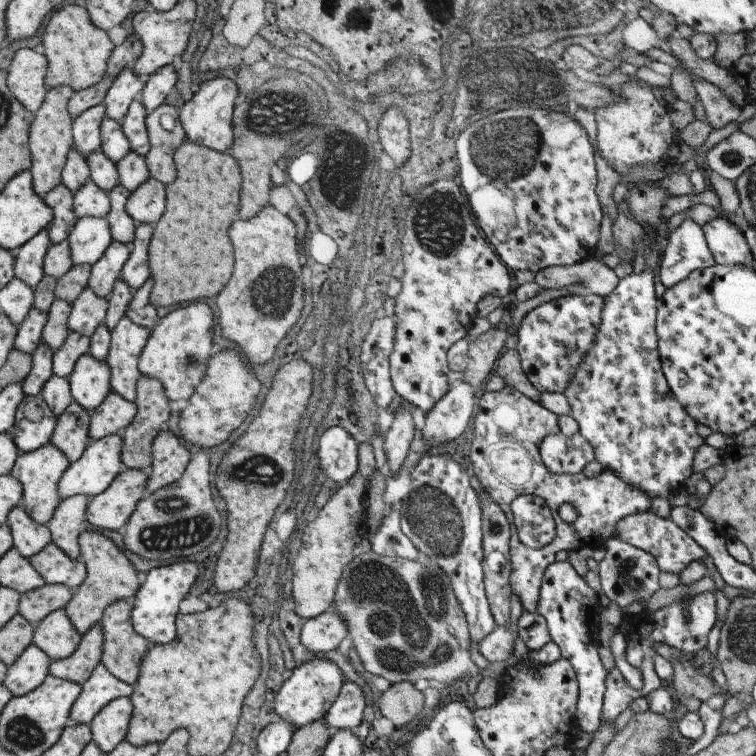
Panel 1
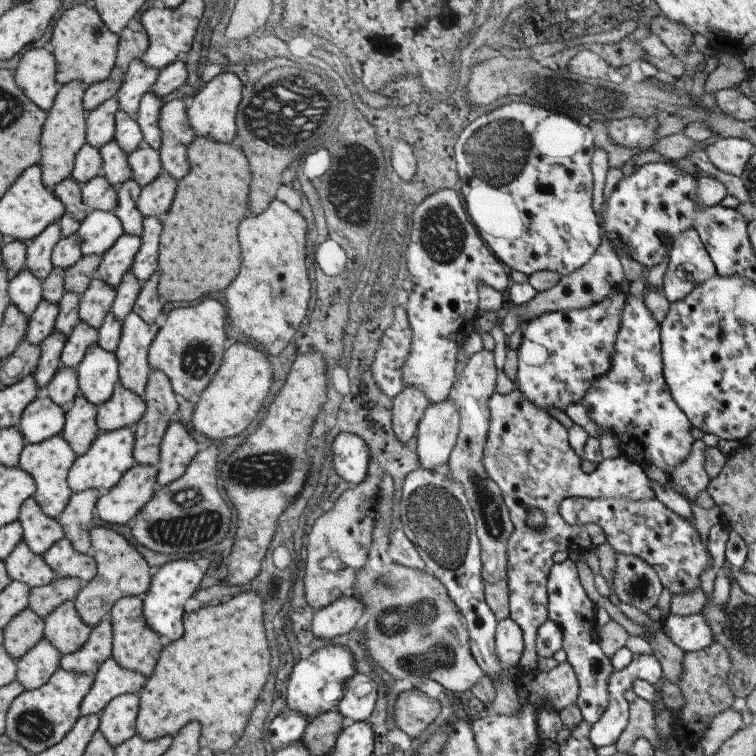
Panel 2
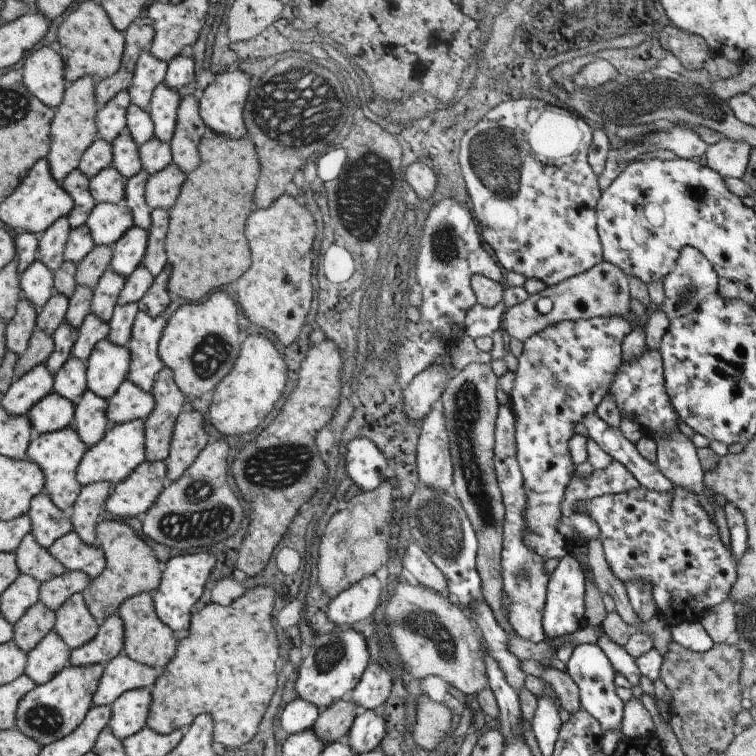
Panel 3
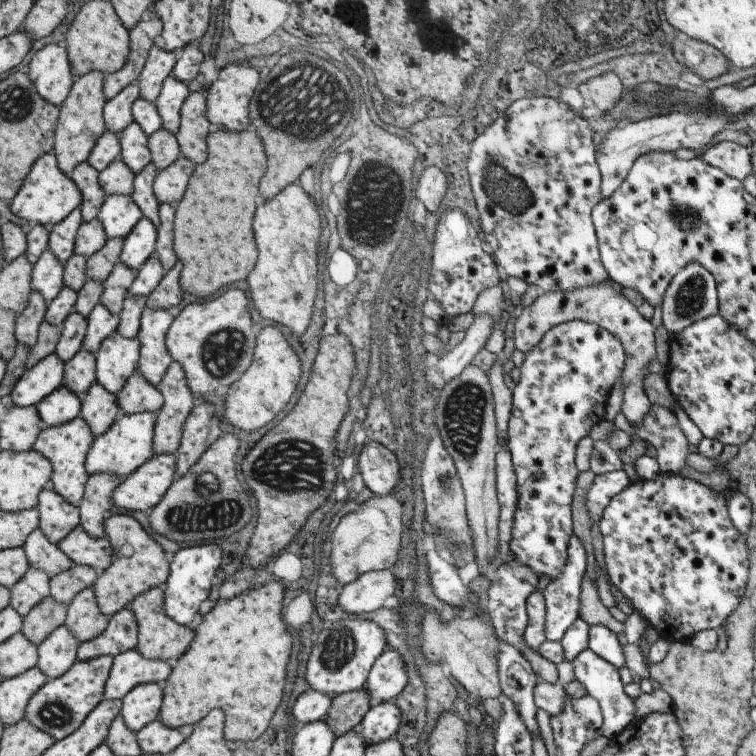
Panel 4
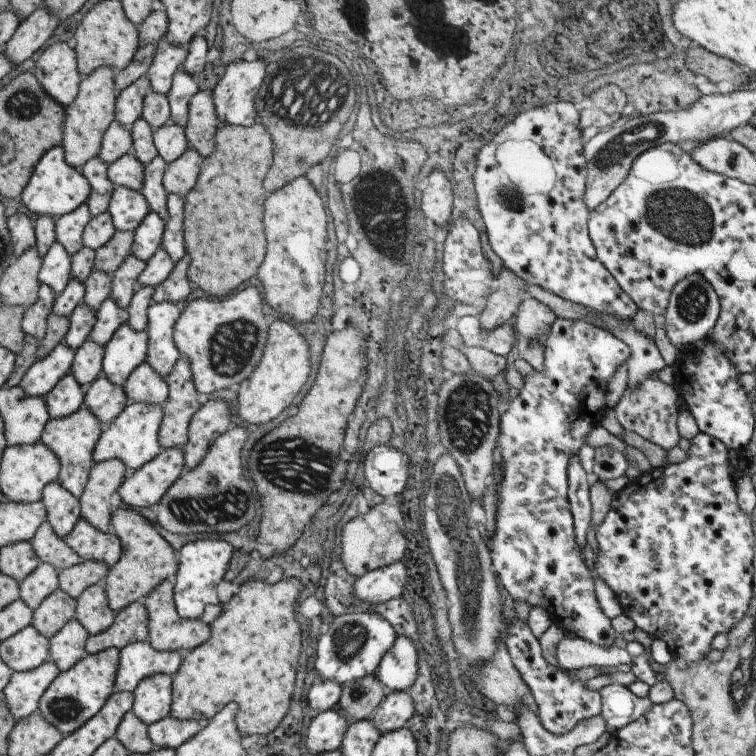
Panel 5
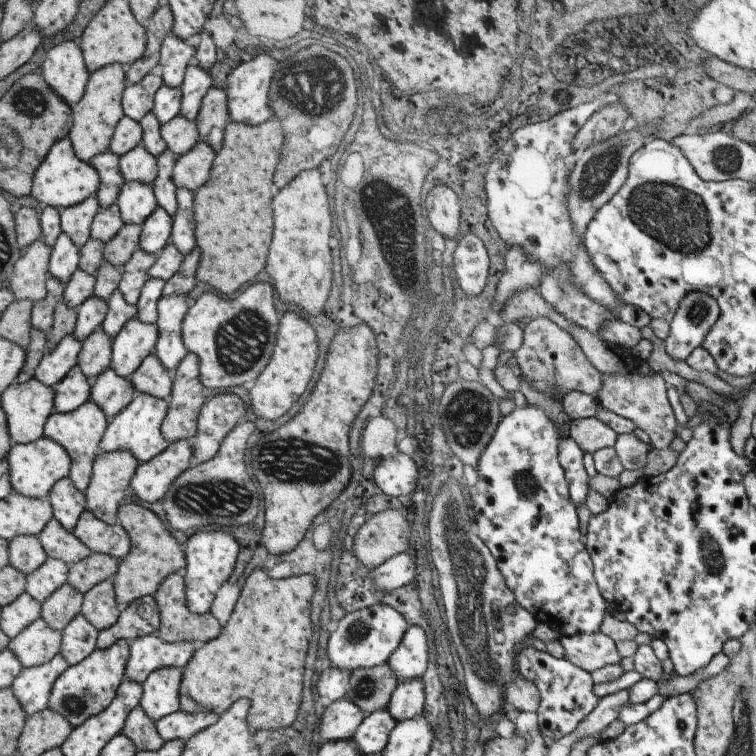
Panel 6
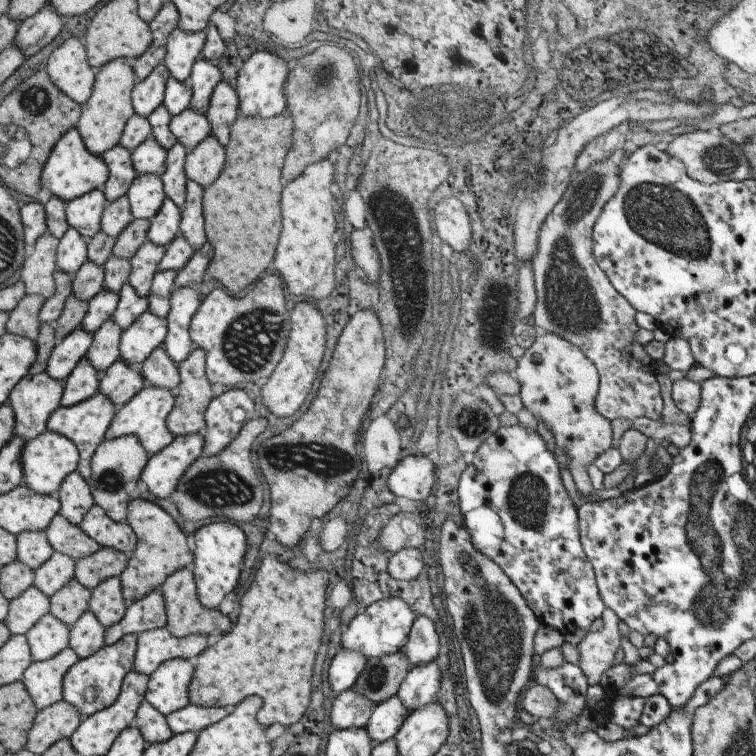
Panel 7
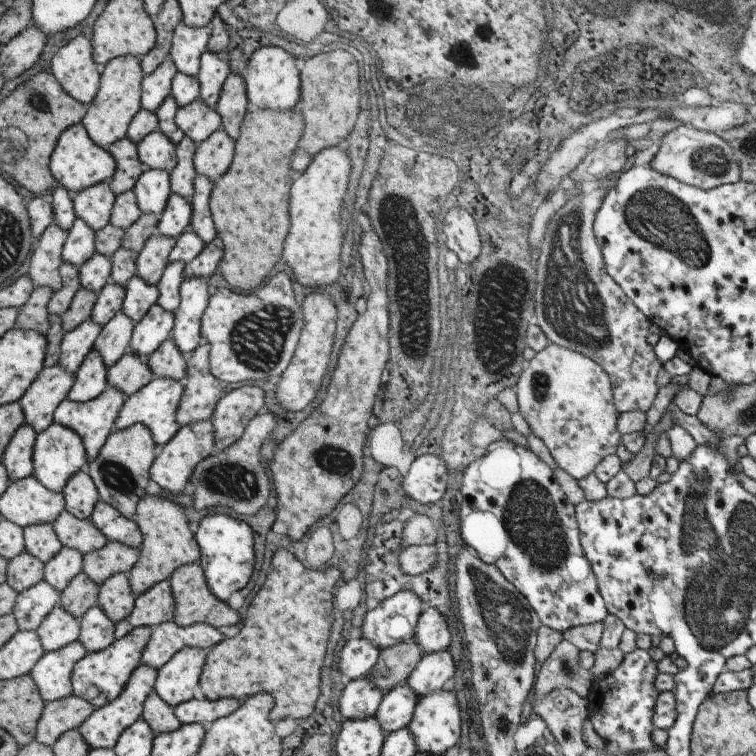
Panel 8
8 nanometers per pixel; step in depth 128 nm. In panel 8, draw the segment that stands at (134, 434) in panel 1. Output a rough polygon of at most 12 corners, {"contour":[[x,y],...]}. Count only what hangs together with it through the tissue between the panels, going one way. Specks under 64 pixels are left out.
{"contour":[[206,341],[187,355],[182,427],[213,414],[223,389]]}

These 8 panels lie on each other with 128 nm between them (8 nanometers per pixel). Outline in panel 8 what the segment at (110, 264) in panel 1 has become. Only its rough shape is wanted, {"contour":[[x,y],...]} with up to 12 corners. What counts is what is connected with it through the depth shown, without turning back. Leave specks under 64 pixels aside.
{"contour":[[171,193],[156,226],[178,237],[190,224],[190,200]]}

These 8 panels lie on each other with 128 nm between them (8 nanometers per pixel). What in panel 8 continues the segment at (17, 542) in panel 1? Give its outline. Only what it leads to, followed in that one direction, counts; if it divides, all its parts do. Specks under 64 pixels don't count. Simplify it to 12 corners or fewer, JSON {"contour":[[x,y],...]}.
{"contour":[[77,471],[62,488],[64,510],[89,519],[99,494]]}

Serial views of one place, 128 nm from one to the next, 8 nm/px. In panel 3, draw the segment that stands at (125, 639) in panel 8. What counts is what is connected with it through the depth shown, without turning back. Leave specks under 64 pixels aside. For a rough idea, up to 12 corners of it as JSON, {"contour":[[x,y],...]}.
{"contour":[[103,664],[62,668],[26,692],[15,726],[43,747],[73,732]]}

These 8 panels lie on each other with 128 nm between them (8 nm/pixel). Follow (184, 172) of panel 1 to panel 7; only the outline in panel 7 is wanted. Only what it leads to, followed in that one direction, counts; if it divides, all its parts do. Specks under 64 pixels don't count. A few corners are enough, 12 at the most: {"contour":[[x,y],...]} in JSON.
{"contour":[[241,114],[203,189],[205,279],[271,264],[291,118]]}

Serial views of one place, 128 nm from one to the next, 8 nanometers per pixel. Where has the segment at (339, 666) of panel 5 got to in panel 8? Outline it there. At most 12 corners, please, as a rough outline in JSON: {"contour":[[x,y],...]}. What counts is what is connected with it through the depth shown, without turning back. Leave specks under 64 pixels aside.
{"contour":[[397,591],[367,609],[354,635],[379,649],[407,642],[423,603]]}

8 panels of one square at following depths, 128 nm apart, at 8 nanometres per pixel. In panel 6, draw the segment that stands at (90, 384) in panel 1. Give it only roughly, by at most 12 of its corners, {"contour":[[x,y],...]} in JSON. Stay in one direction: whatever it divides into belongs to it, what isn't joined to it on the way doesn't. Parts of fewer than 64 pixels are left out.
{"contour":[[136,316],[111,341],[110,368],[129,378],[154,352],[155,323]]}

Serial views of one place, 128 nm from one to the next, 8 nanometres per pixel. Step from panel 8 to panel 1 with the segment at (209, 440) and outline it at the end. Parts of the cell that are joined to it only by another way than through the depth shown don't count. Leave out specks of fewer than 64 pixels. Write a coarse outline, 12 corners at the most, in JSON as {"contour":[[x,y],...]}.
{"contour":[[124,468],[87,501],[85,521],[117,530],[145,497],[146,470]]}

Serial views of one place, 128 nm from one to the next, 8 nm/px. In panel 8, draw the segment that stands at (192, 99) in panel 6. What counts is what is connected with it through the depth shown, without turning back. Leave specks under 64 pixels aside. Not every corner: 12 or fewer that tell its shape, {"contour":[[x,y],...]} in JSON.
{"contour":[[224,52],[201,53],[198,98],[214,108],[229,72]]}

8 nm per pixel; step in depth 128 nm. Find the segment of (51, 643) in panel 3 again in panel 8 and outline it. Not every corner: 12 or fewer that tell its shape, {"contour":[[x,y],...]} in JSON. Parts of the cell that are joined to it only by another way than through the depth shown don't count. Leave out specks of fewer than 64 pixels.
{"contour":[[98,605],[79,621],[81,646],[87,653],[107,648],[114,623]]}

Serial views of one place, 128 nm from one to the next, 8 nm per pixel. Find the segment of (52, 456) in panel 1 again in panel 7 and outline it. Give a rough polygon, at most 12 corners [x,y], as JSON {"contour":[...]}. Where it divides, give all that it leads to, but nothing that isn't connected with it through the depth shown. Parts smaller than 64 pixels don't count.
{"contour":[[96,392],[57,407],[46,430],[71,440],[76,471],[90,475],[95,448],[117,408]]}

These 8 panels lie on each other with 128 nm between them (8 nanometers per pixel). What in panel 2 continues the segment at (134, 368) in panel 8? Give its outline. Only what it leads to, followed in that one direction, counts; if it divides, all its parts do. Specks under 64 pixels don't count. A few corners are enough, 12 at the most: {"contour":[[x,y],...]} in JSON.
{"contour":[[78,394],[64,411],[61,436],[76,457],[99,433],[96,406]]}

